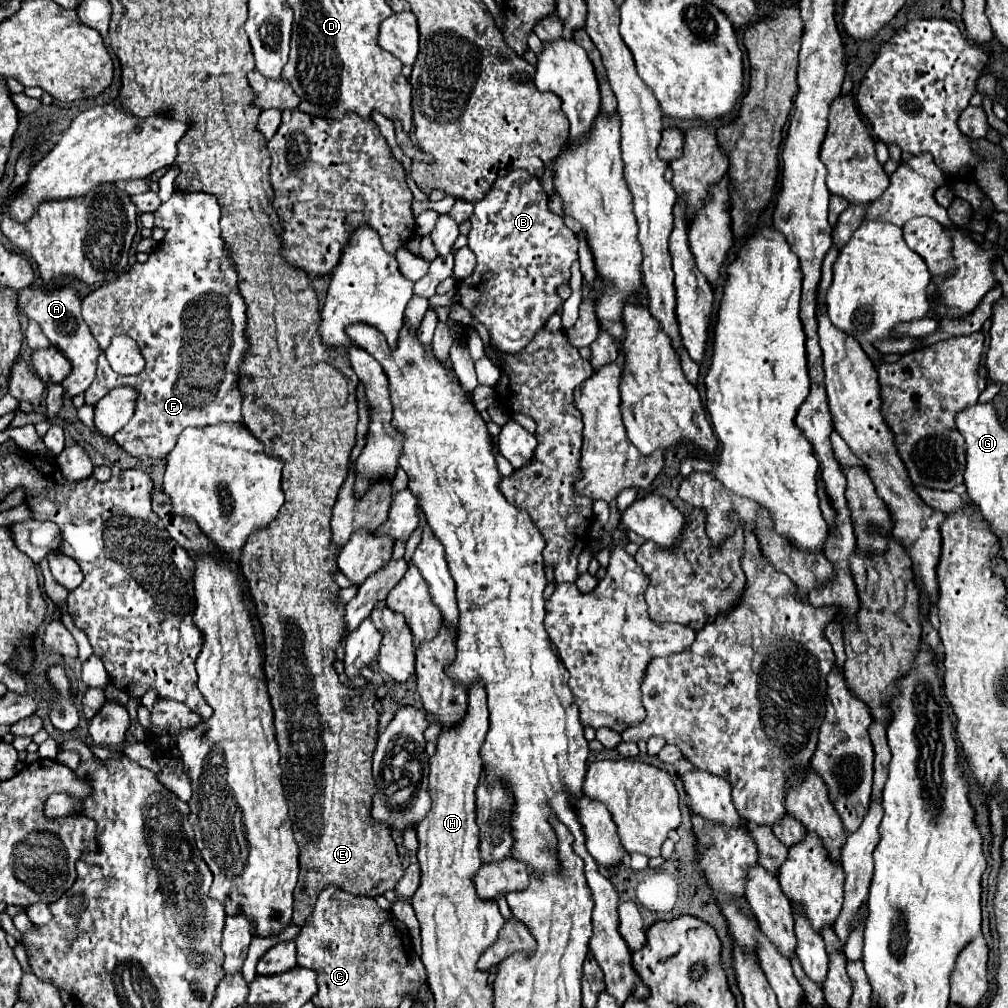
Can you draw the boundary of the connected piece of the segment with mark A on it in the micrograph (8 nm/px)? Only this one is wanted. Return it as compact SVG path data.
M46 285L44 287L26 287L26 291L18 293L18 311L26 319L36 321L40 325L40 329L44 331L44 335L50 339L50 343L72 363L72 373L62 383L64 391L70 395L84 393L90 387L90 383L94 381L96 359L100 355L100 347L98 347L96 339L92 337L86 321L82 319L80 295L76 291L76 287L72 287L72 285L64 285L58 289L50 289Z

